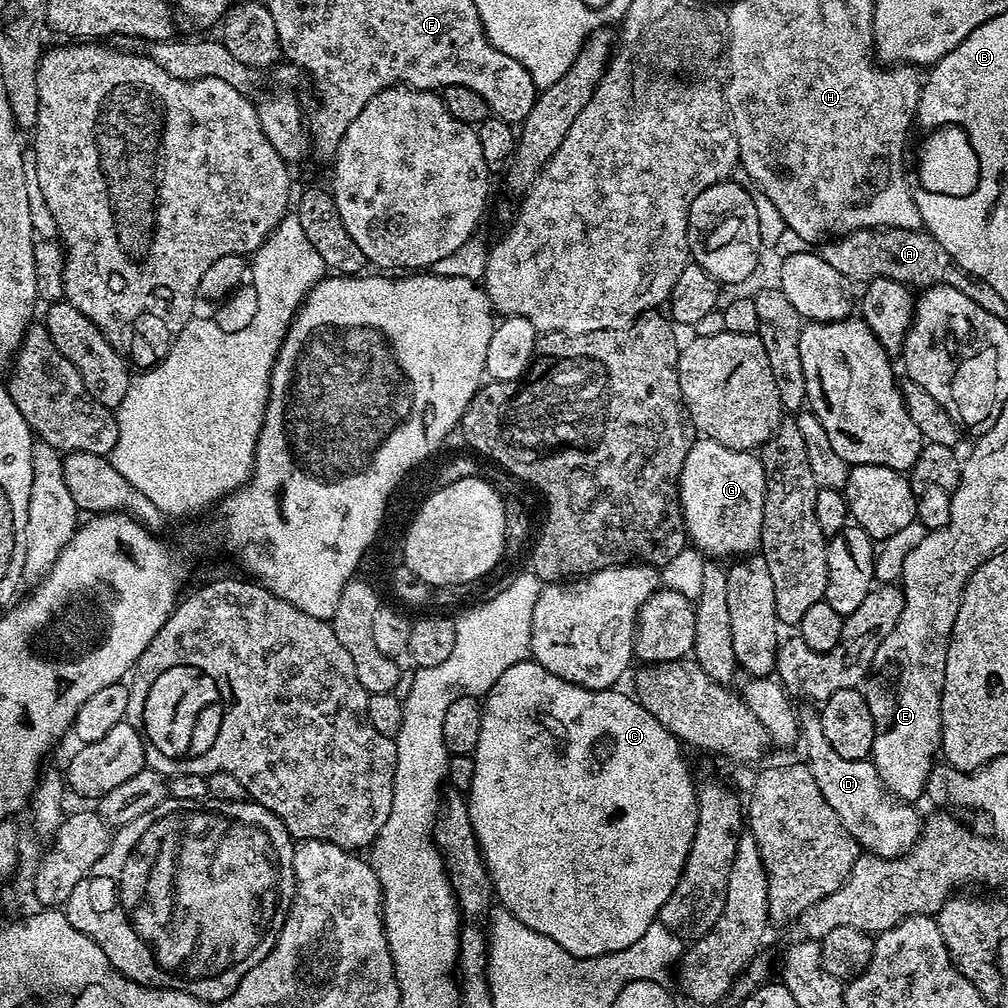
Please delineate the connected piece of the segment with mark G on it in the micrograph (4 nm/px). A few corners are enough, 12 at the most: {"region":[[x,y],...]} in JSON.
{"region":[[697,438],[678,479],[691,547],[743,558],[762,538],[759,455]]}

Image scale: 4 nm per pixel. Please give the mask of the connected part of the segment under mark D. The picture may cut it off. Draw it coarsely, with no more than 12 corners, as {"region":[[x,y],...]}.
{"region":[[819,711],[799,739],[822,798],[865,853],[894,860],[922,816],[886,795],[871,759],[842,758]]}

